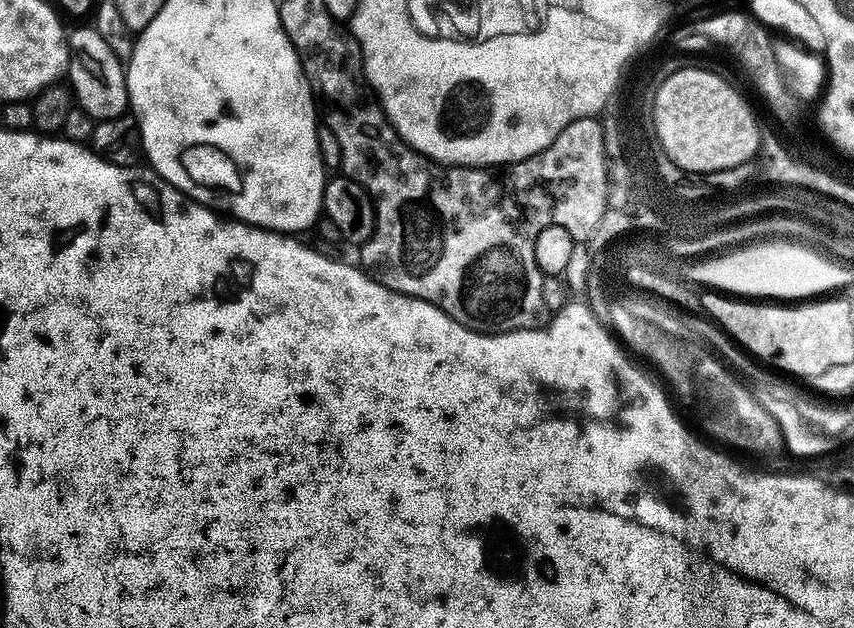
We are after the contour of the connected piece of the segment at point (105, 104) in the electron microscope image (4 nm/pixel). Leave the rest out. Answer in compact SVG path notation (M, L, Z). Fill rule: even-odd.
M94 26L76 28L67 33L68 66L66 80L72 89L75 103L94 121L113 120L129 111L128 77L125 65L106 46L106 38Z

